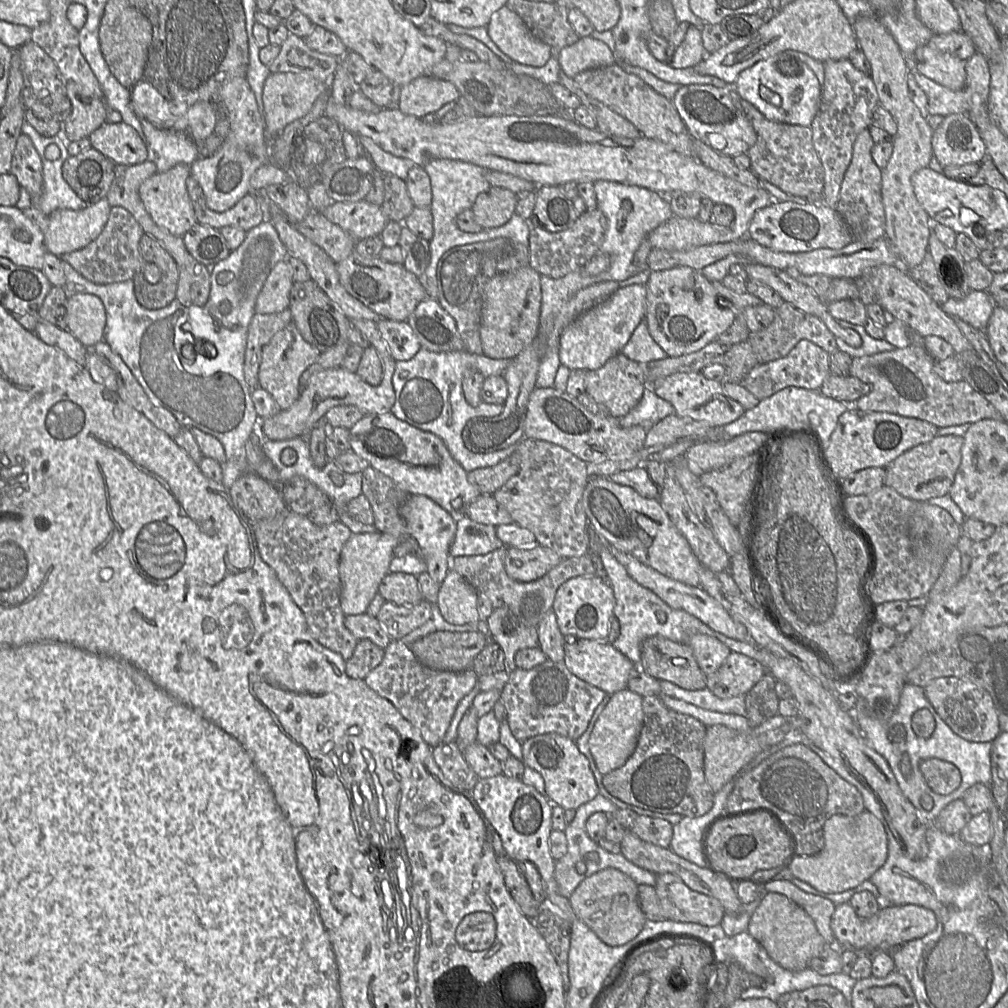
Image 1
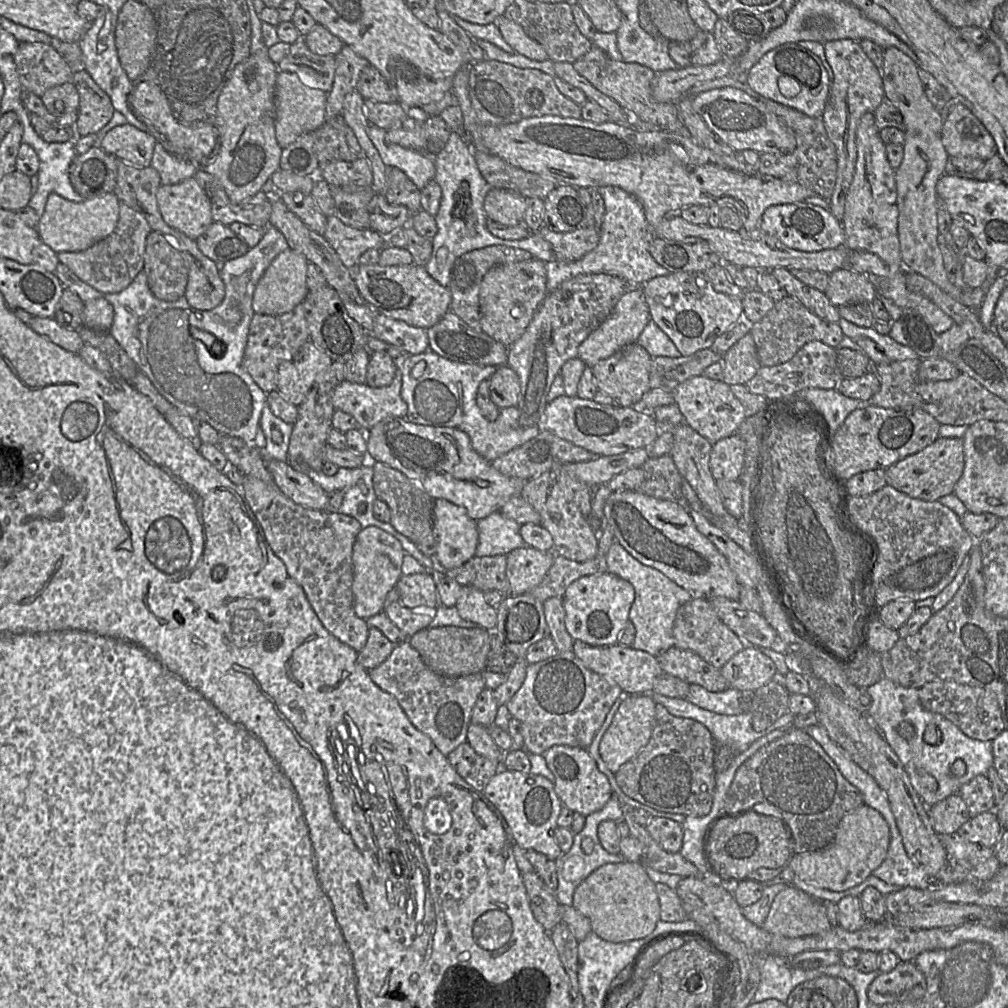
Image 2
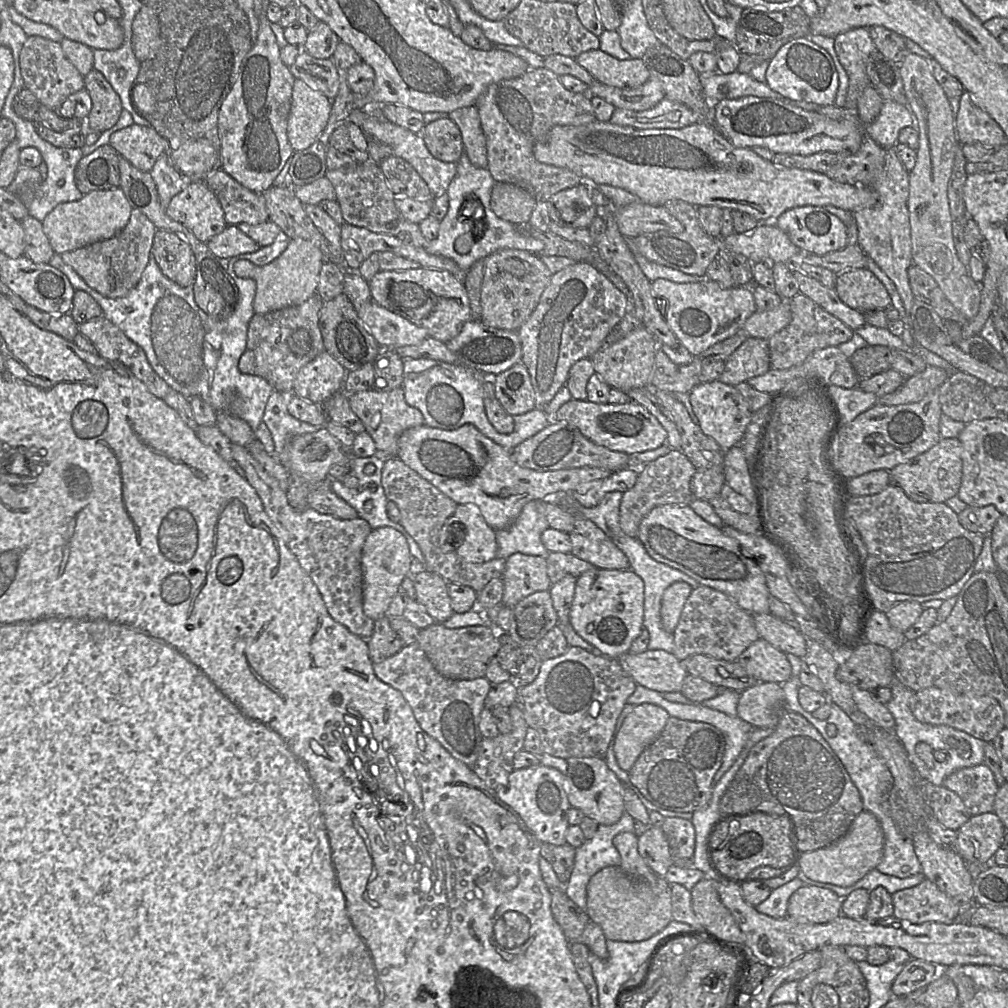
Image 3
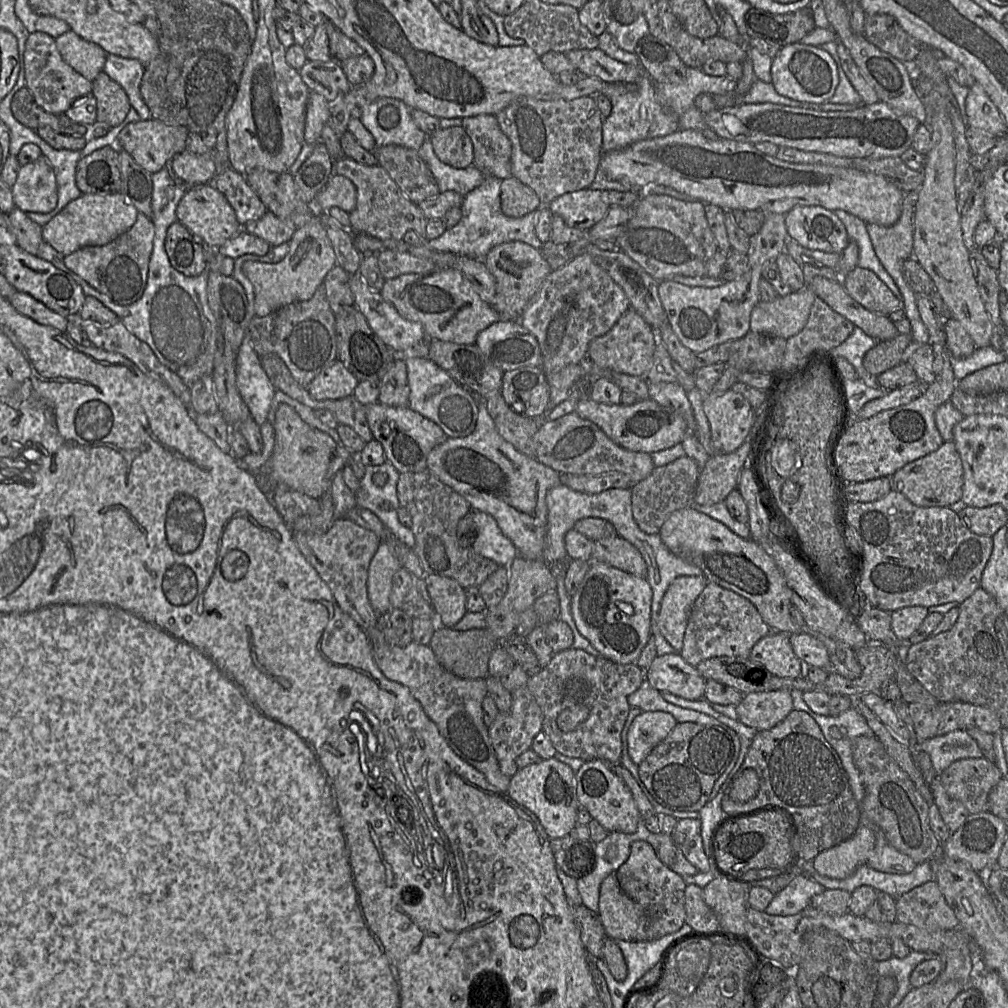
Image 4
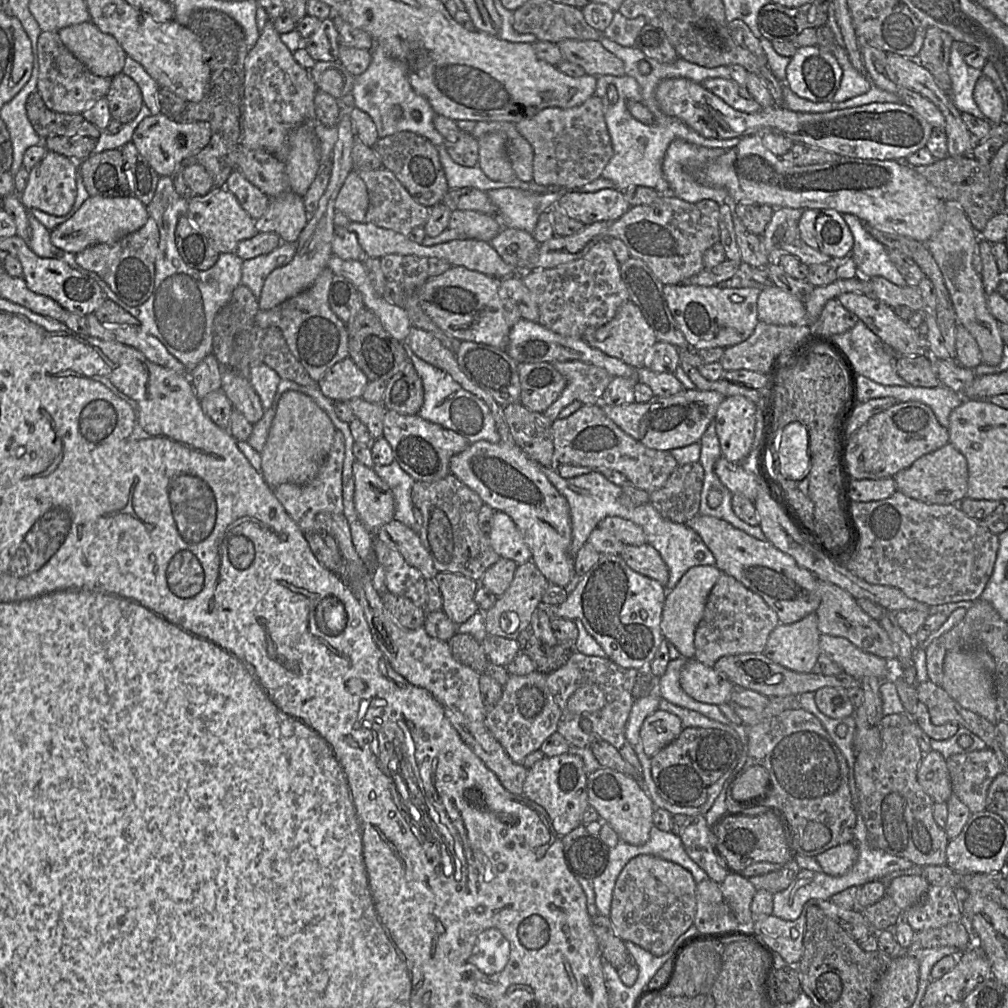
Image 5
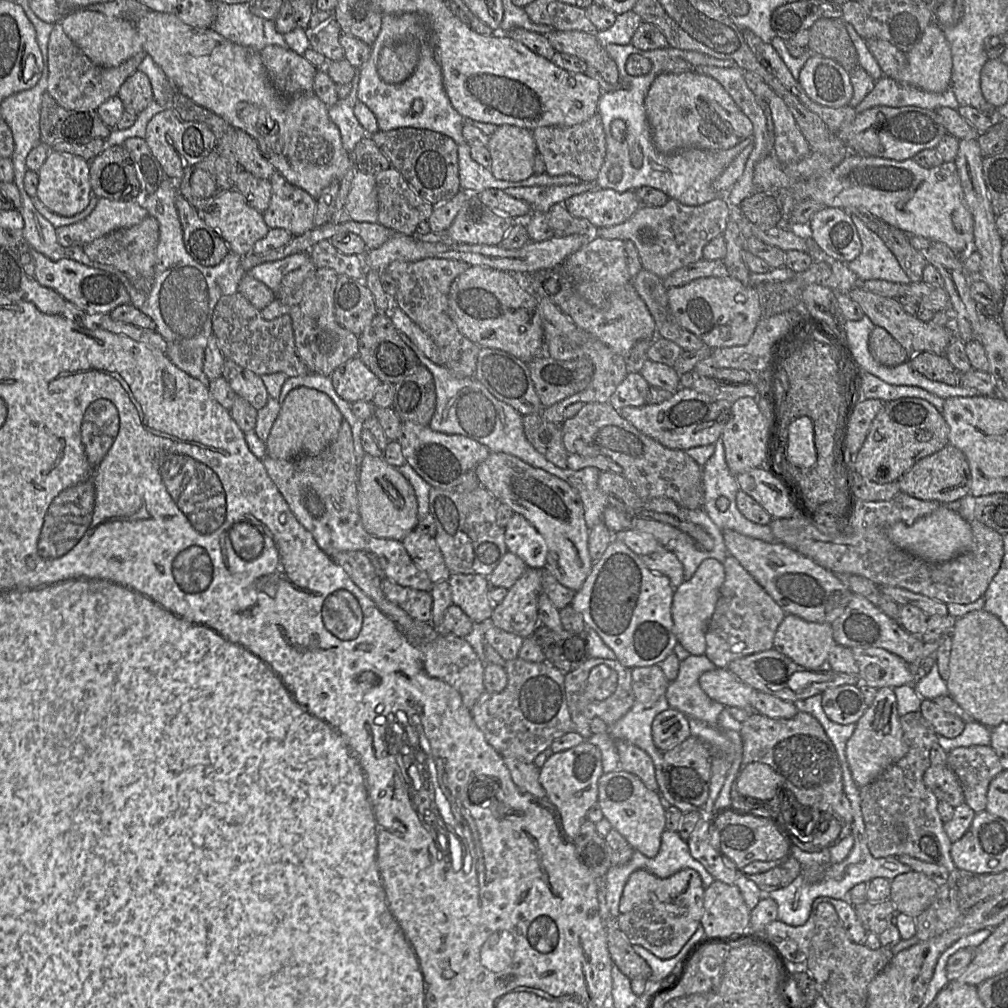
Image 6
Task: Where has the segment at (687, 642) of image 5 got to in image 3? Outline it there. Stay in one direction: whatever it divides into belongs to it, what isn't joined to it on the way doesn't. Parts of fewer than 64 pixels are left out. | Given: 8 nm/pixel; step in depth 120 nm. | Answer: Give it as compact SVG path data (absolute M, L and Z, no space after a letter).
M678 581L670 585L662 596L661 621L664 629L673 633L680 619L684 604L693 588L686 582Z

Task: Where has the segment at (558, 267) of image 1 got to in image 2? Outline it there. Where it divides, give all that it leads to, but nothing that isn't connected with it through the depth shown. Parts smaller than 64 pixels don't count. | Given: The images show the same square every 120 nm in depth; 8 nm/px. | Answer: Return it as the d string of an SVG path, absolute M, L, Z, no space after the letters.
M543 226L538 233L551 244L555 260L565 262L581 259L597 246L600 239L600 231L591 227L572 232L554 232Z

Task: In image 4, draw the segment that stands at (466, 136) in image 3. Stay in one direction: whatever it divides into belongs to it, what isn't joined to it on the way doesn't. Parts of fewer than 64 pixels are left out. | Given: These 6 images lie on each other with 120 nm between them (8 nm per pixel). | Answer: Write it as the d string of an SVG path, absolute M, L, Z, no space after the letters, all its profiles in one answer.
M480 114L464 117L462 126L472 140L473 165L486 176L501 180L512 177L511 141L501 130L496 116Z

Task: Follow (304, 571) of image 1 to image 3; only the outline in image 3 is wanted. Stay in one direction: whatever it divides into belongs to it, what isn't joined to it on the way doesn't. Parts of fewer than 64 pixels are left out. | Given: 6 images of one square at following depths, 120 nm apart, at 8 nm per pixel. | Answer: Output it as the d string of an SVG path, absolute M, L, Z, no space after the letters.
M231 444L231 448L233 459L243 469L244 477L256 490L262 500L267 515L278 529L281 538L317 586L331 617L336 622L345 626L351 633L368 640L373 634L375 621L366 616L363 611L363 572L361 559L363 545L367 536L372 531L370 524L361 517L340 519L333 515L319 513L312 508L302 511L294 509L289 504L287 492L257 462L247 447Z

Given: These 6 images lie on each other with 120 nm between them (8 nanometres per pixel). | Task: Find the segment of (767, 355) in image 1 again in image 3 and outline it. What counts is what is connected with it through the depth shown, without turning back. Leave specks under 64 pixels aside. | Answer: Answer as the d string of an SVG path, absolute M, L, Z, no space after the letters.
M799 293L787 301L791 309L790 323L767 341L769 345L770 367L782 370L799 365L813 352L847 342L854 331L809 297Z

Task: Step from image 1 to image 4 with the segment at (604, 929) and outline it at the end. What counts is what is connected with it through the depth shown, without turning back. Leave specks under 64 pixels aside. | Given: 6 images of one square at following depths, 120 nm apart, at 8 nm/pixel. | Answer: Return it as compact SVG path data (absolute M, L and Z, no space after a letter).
M610 874L602 881L598 907L607 937L625 941L646 940L646 914L621 890L616 874Z

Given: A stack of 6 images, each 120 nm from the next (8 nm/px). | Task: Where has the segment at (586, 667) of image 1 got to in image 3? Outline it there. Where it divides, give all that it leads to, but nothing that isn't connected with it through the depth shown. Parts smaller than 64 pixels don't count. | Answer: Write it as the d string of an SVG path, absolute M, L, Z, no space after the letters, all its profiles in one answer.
M646 650L639 654L628 652L618 658L623 669L634 679L637 685L658 692L679 692L684 678L688 675L680 660L665 650Z

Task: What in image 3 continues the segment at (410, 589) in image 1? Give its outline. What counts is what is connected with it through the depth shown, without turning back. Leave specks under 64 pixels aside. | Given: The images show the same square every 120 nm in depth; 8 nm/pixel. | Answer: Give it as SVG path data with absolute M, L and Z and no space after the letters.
M429 570L415 575L409 574L414 589L415 600L436 620L436 623L448 620L454 611L448 594L448 582Z

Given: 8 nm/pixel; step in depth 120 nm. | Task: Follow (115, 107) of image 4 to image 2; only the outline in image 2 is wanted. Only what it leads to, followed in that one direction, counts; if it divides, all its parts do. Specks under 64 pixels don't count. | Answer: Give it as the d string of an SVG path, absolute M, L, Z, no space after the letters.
M85 69L74 72L72 83L79 93L76 132L79 136L95 135L107 125L115 112L111 99Z

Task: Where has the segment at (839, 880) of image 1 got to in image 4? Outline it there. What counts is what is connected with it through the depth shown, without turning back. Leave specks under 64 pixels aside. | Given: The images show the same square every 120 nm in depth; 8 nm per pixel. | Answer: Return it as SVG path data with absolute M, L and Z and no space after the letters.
M859 825L852 837L819 853L813 859L813 866L822 876L844 879L859 865L866 863L874 845L874 833L868 827Z

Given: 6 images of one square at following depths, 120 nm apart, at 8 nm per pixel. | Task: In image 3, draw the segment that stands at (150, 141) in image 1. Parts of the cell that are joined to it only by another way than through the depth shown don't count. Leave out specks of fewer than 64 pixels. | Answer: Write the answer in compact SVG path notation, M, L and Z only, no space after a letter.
M166 153L162 154L149 172L156 183L158 197L165 209L171 199L192 183L190 177L179 173Z

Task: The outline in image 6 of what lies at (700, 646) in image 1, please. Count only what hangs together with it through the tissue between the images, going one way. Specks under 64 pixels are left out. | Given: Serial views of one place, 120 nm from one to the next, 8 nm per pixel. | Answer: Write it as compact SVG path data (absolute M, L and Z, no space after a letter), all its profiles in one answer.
M728 555L723 565L725 579L706 631L704 653L719 669L735 659L772 649L776 630L787 615L736 558Z

